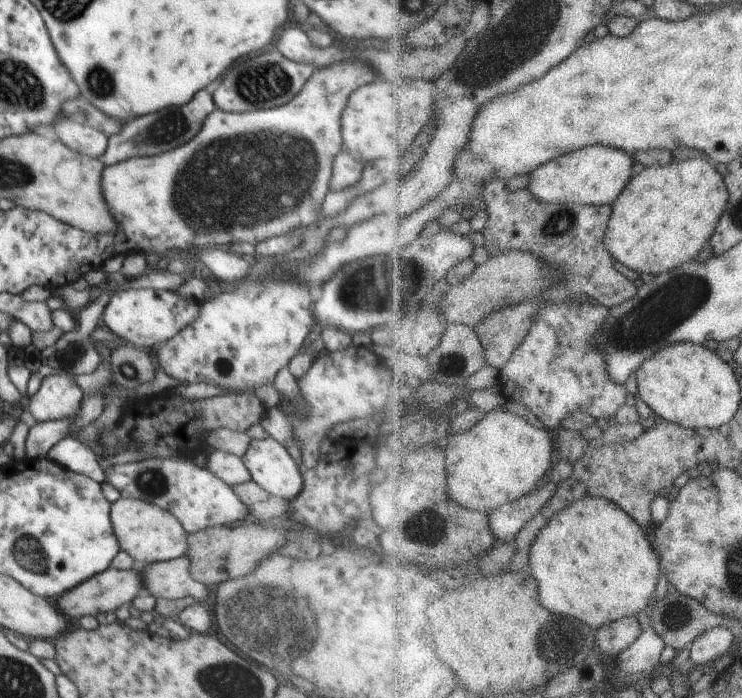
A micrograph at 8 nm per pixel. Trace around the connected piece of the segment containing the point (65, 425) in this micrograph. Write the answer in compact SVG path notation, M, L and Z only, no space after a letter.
M79 412L64 420L51 420L39 422L29 428L25 442L26 459L47 458L49 450L70 434L70 428Z

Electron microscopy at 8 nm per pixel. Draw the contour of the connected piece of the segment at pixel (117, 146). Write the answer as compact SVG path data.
M200 90L193 94L192 100L184 106L168 106L168 108L161 108L158 112L125 121L118 134L108 137L106 152L98 156L98 160L104 166L108 166L130 160L130 158L158 156L163 152L180 148L200 132L204 120L214 109L216 105L212 94L208 90Z

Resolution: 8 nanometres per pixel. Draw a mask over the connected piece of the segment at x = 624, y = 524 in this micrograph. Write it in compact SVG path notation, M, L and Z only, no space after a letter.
M586 497L570 504L542 529L530 550L529 569L534 568L534 576L540 580L542 604L552 612L572 614L595 630L636 616L642 610L650 611L664 568L642 527L625 508L610 499Z

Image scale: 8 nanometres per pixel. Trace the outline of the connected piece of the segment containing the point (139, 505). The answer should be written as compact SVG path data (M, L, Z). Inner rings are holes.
M120 497L114 504L111 504L110 518L114 529L114 534L118 538L120 548L129 554L138 566L160 563L161 561L180 558L188 550L188 533L176 517L167 510L144 500L132 500L132 498Z

